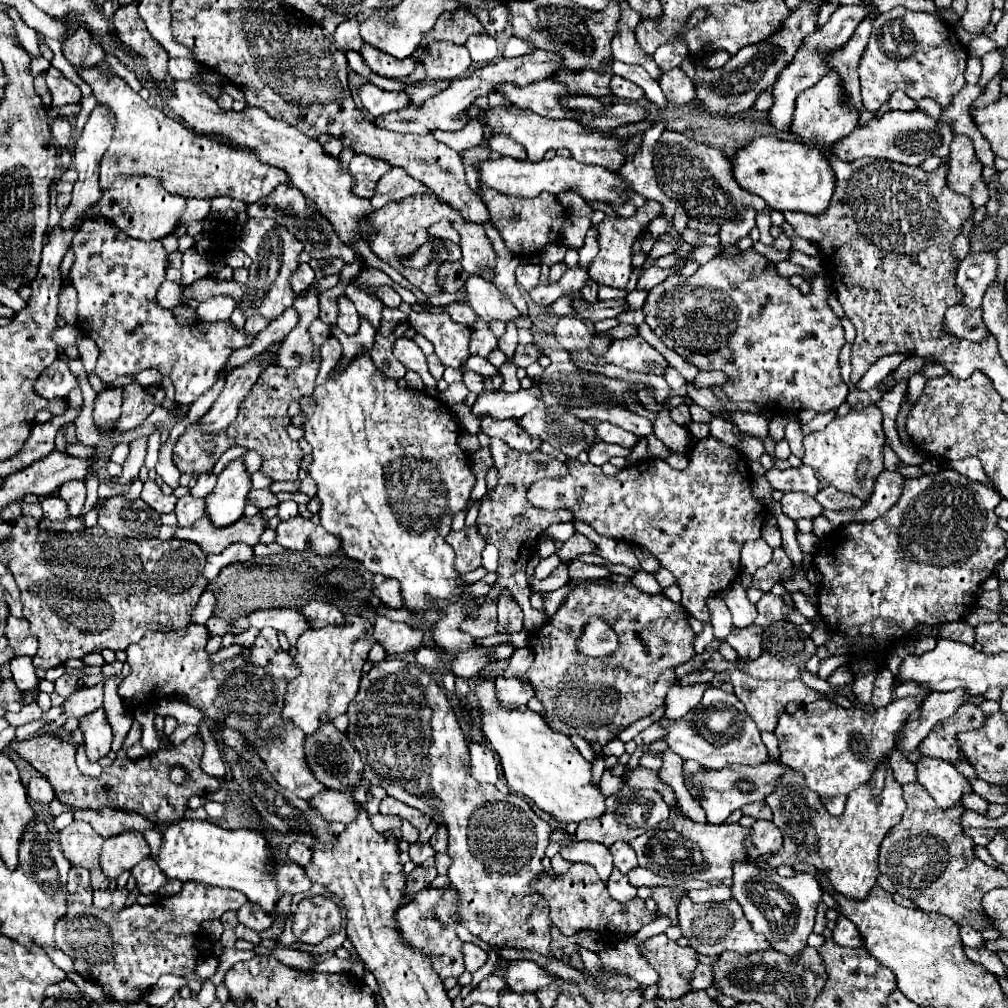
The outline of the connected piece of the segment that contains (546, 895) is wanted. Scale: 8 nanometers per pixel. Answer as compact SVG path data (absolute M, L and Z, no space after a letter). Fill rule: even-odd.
M576 863L562 876L556 872L540 872L536 880L532 880L532 886L550 906L550 918L554 926L564 934L572 936L580 930L592 930L606 945L612 945L632 938L644 924L650 924L656 920L656 912L650 912L644 904L644 900L634 898L628 904L618 904L608 896L608 890L603 880L600 879L595 869L589 864ZM572 872L572 874L570 874Z

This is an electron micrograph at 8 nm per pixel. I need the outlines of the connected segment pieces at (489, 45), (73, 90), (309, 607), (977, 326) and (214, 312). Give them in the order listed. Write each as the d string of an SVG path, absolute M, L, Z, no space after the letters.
M488 34L470 36L466 42L466 48L470 50L470 56L474 62L492 62L498 56L498 44Z
M50 66L46 70L46 84L52 92L52 106L60 108L66 104L76 104L82 100L82 92L76 84L72 84L70 80L64 78L64 74L60 70L56 70L54 66Z
M311 601L299 609L299 612L308 620L310 628L322 628L328 616L330 605L325 601Z
M964 306L948 308L944 324L946 324L946 332L974 342L980 342L990 334L982 322L980 310L964 310Z
M216 296L216 298L208 298L206 302L198 304L198 320L202 322L220 322L220 320L228 320L230 314L236 308L236 300L228 298L228 296Z

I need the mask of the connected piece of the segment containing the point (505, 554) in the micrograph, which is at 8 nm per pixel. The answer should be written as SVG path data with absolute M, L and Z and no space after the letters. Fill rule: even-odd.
M492 444L492 458L494 458L494 466L500 472L500 480L498 486L494 488L492 494L486 494L482 498L480 504L480 512L478 512L478 530L484 536L486 542L494 544L500 552L500 560L498 560L497 573L498 578L492 590L486 596L486 600L480 610L476 612L476 618L472 618L472 622L466 622L464 626L460 626L460 630L468 630L472 634L472 638L484 638L490 634L496 634L497 622L497 596L501 592L501 585L510 589L512 596L518 600L520 608L524 610L524 624L526 630L534 630L540 624L546 622L546 614L534 610L530 606L530 590L526 584L526 564L532 556L532 548L528 546L528 540L538 540L540 534L554 522L568 522L572 518L572 514L568 512L546 512L534 506L528 506L526 500L526 490L534 480L540 478L560 478L566 472L564 462L544 454L544 452L532 452L532 454L524 454L518 450L508 448L506 444ZM538 462L548 464L546 470L538 468Z

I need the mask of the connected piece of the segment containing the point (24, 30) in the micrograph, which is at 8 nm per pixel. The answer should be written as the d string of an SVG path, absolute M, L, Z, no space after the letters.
M9 8L5 12L13 21L17 31L18 38L27 52L32 56L40 56L38 50L38 38L35 30L29 28L21 19L20 15L14 8Z

